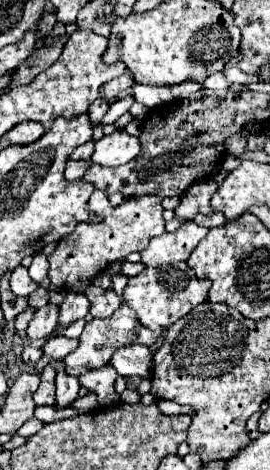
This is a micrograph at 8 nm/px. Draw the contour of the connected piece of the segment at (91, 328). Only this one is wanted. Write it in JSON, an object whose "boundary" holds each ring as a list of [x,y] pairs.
{"boundary":[[[121,304],[109,318],[103,318],[103,320],[91,320],[87,322],[81,338],[79,338],[79,346],[69,352],[65,356],[65,370],[67,374],[85,374],[87,370],[93,370],[93,368],[101,368],[105,366],[113,352],[119,348],[119,346],[127,346],[127,344],[143,344],[143,346],[153,346],[157,342],[157,338],[161,336],[163,330],[149,330],[145,326],[141,326],[141,322],[137,322],[137,314],[133,314],[133,310],[127,306],[127,304]]]}

